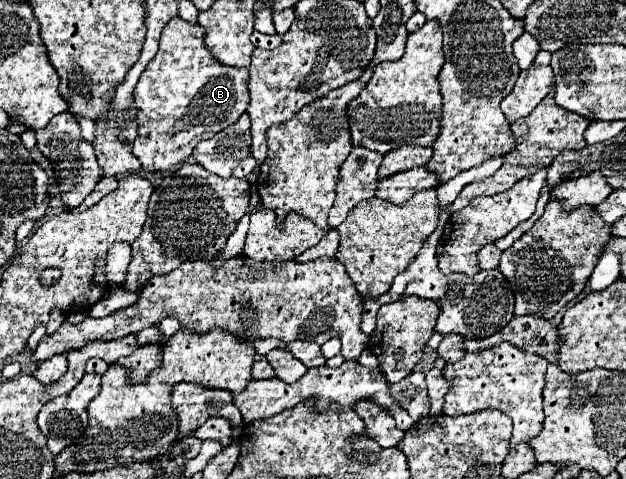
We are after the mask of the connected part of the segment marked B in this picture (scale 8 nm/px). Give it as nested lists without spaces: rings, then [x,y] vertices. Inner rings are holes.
[[[173,17],[161,33],[159,39],[159,51],[153,57],[153,61],[147,65],[147,69],[141,73],[139,83],[135,87],[135,105],[137,105],[137,133],[139,137],[135,139],[133,145],[133,155],[141,161],[145,171],[165,171],[171,169],[179,163],[183,163],[195,145],[203,139],[215,137],[219,131],[225,127],[233,125],[239,121],[239,117],[247,111],[249,107],[249,71],[247,69],[231,69],[209,53],[205,45],[205,31],[189,21],[183,21],[181,17]]]

